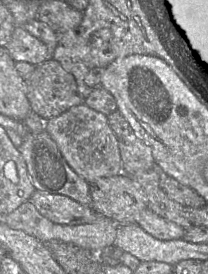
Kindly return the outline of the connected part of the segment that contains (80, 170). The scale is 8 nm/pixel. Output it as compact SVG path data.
M83 103L44 122L45 131L56 143L66 162L89 184L100 178L115 176L122 172L118 138L111 130L107 116Z

